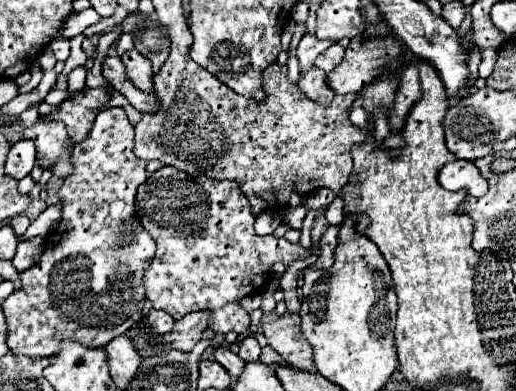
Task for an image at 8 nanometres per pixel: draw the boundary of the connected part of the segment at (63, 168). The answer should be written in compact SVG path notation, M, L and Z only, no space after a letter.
M35 122L21 136L23 140L35 142L37 164L43 170L51 170L57 178L67 178L73 172L69 136L61 122Z

